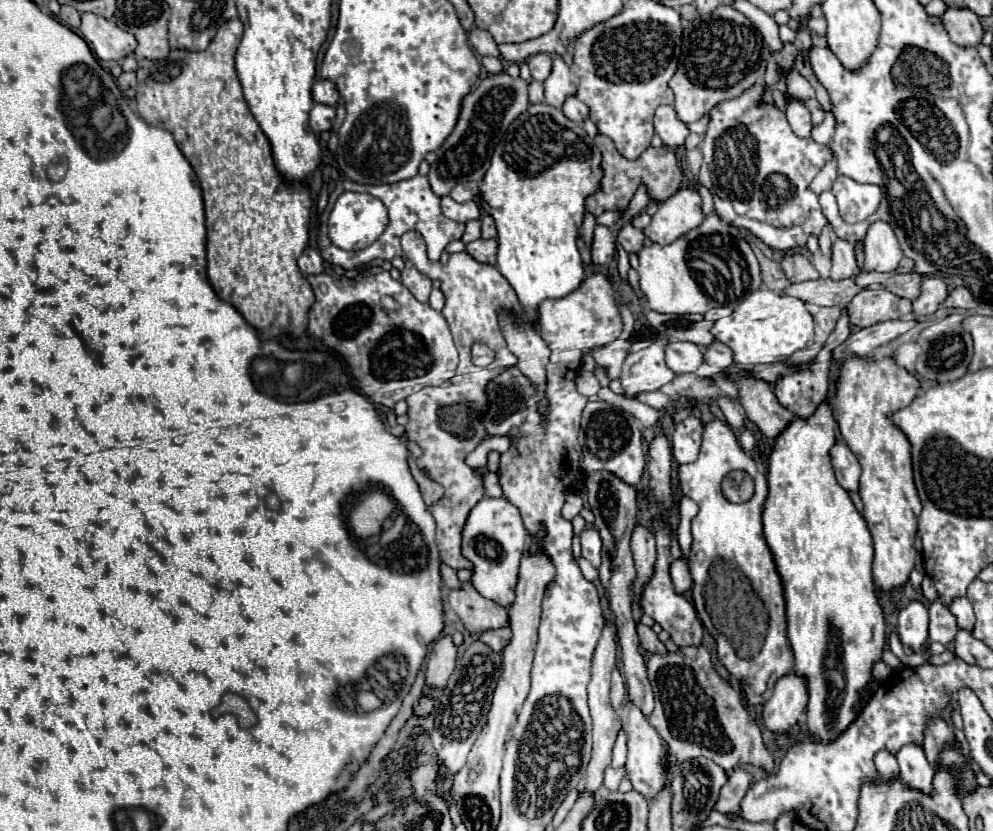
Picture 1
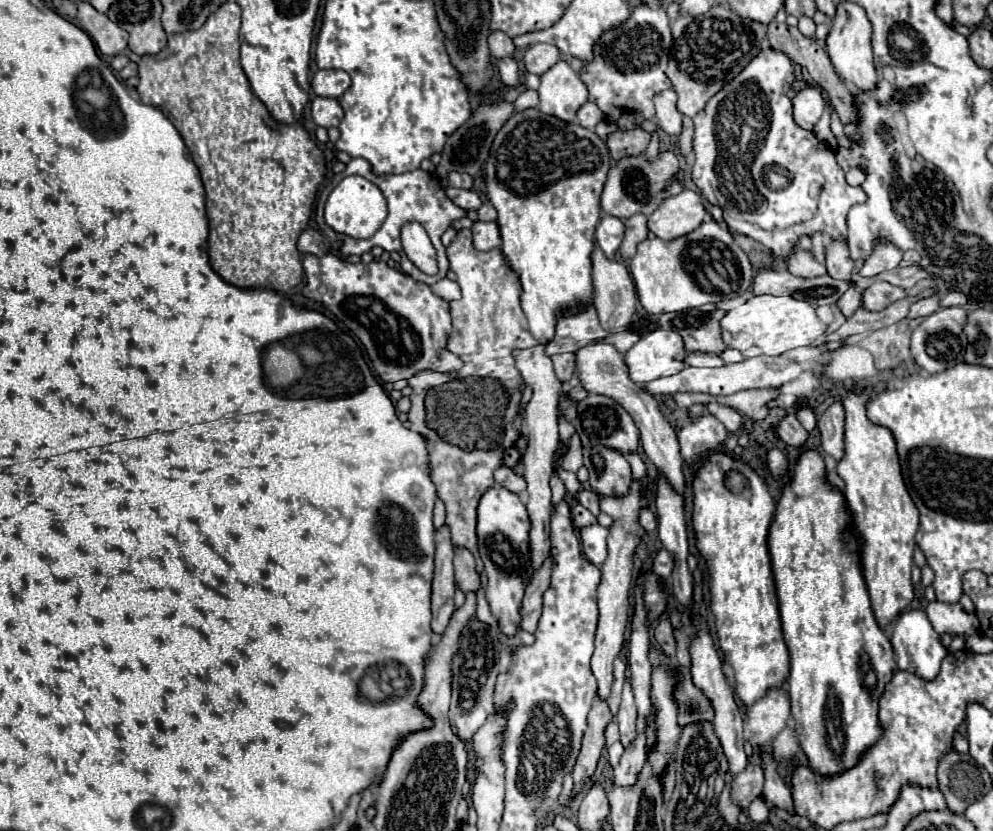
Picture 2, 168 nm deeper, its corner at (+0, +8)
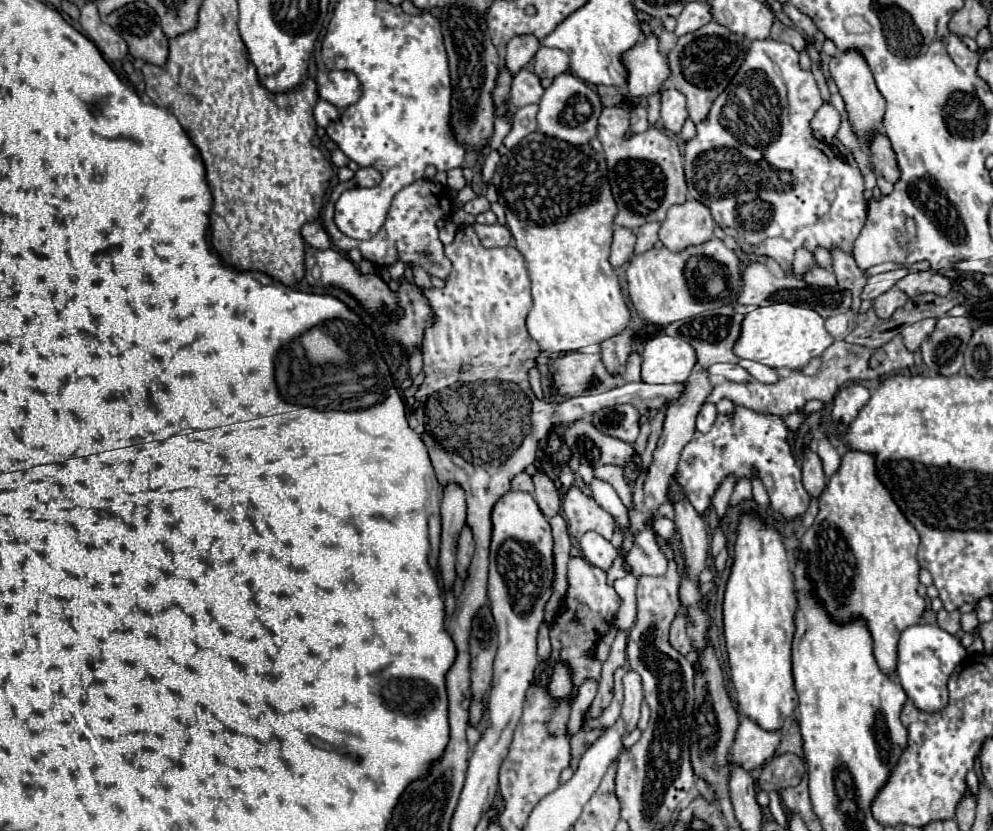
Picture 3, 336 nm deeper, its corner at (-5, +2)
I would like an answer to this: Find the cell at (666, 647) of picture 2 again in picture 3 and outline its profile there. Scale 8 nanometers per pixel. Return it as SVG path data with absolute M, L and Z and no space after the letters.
M682 613L674 619L674 627L670 629L670 643L674 649L678 649L682 655L688 655L692 651L692 641L686 633L688 627L688 615Z

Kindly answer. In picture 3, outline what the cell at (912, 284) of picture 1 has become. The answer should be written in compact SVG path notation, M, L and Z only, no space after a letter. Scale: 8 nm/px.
M920 271L920 273L910 273L904 279L896 283L900 291L904 291L908 297L916 297L922 293L936 293L936 295L946 295L952 285L950 279L936 273L936 271Z

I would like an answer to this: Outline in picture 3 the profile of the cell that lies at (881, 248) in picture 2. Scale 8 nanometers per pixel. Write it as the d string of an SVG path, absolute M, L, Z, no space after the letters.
M898 269L898 271L888 271L888 273L882 273L882 275L872 275L868 277L868 283L860 295L860 299L868 299L868 301L874 301L878 295L890 291L902 277L908 275L908 269Z

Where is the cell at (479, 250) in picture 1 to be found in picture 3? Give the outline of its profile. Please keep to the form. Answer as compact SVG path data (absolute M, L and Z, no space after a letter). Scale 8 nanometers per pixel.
M474 223L474 229L478 237L482 239L484 247L506 247L506 243L512 243L512 233L508 227L502 225L478 225Z

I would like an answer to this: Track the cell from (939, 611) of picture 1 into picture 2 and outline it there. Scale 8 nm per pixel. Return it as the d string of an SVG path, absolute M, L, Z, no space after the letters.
M931 601L925 609L931 625L939 635L973 635L977 633L977 617L967 615L959 603L941 603Z

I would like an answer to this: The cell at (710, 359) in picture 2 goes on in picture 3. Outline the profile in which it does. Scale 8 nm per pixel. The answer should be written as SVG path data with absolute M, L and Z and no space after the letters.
M716 363L708 369L708 373L710 375L722 375L734 383L748 383L750 381L750 375L746 369L742 369L740 365L730 365L730 363Z

